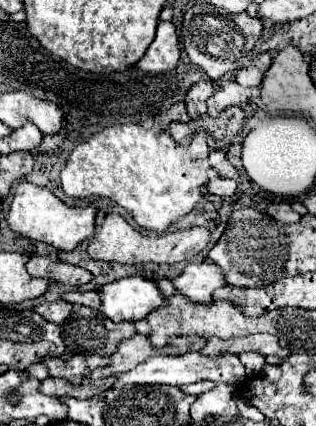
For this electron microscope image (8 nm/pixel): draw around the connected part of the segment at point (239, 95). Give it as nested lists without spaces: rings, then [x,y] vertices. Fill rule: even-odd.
[[[225,83],[216,89],[212,101],[208,103],[208,115],[216,118],[220,111],[224,111],[229,106],[241,106],[249,103],[253,97],[259,96],[259,87],[242,87],[238,83]]]

